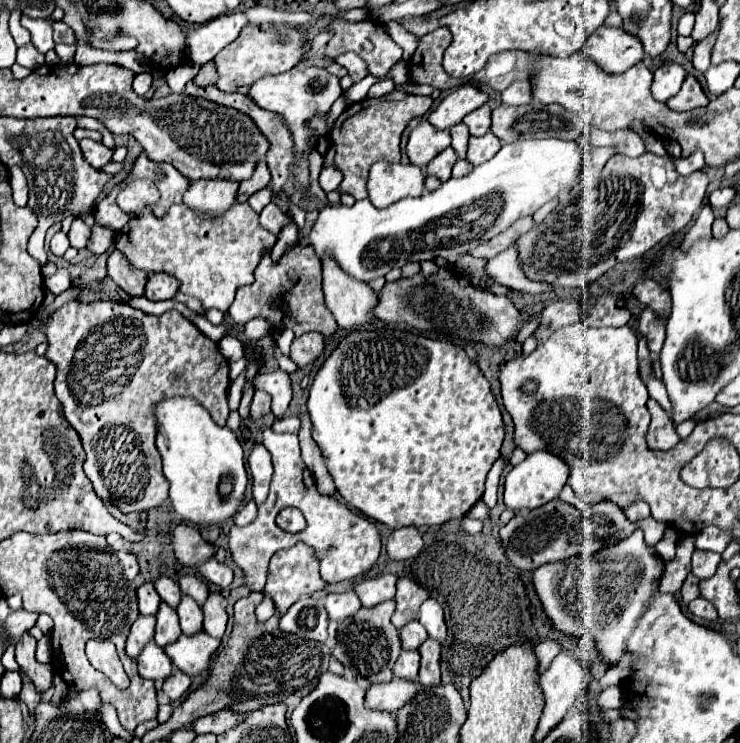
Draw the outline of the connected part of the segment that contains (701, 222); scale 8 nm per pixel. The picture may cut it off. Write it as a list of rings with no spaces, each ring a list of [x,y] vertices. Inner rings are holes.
[[[701,209],[701,213],[699,213],[699,217],[695,219],[693,227],[685,233],[685,239],[683,239],[683,243],[681,243],[681,249],[689,249],[691,243],[697,241],[697,239],[701,239],[701,237],[711,237],[713,219],[715,219],[713,209]]]

